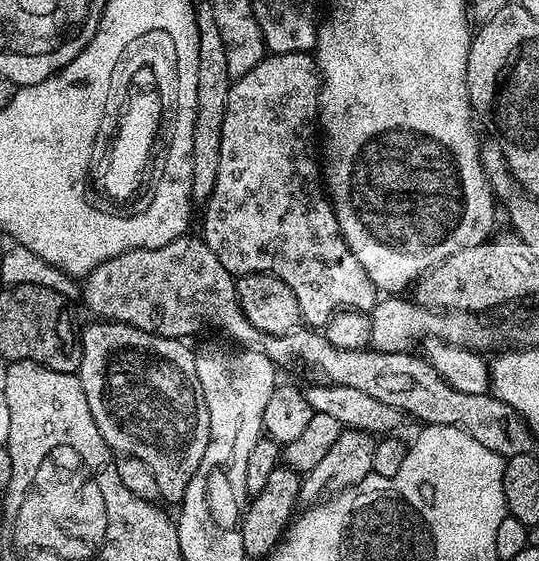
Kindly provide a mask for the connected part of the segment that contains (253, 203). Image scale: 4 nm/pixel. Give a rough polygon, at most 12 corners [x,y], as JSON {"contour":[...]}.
{"contour":[[308,52],[234,80],[201,237],[302,322],[369,313]]}

